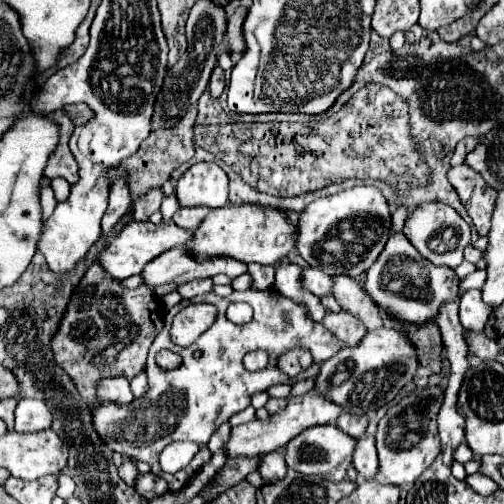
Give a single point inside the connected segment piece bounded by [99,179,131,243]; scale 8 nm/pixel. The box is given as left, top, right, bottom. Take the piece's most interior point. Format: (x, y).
(119, 197)

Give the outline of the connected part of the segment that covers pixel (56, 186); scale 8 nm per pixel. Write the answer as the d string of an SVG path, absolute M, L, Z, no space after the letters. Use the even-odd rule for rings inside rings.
M53 179L53 181L51 181L51 189L53 189L57 201L67 201L67 197L69 197L69 187L71 187L71 185L69 185L65 179Z

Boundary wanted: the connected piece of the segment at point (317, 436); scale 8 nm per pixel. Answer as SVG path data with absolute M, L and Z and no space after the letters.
M315 425L313 429L305 429L305 433L297 435L293 441L289 441L285 461L287 461L287 467L291 467L303 475L317 475L321 479L339 483L347 477L347 467L353 461L355 447L357 447L357 439L343 433L337 425Z

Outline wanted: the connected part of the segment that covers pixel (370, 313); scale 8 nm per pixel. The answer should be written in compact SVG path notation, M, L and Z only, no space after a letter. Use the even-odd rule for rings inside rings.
M337 277L335 285L333 285L333 295L345 311L355 315L365 325L367 331L375 331L383 325L377 305L373 305L371 297L359 287L359 283L355 279Z

